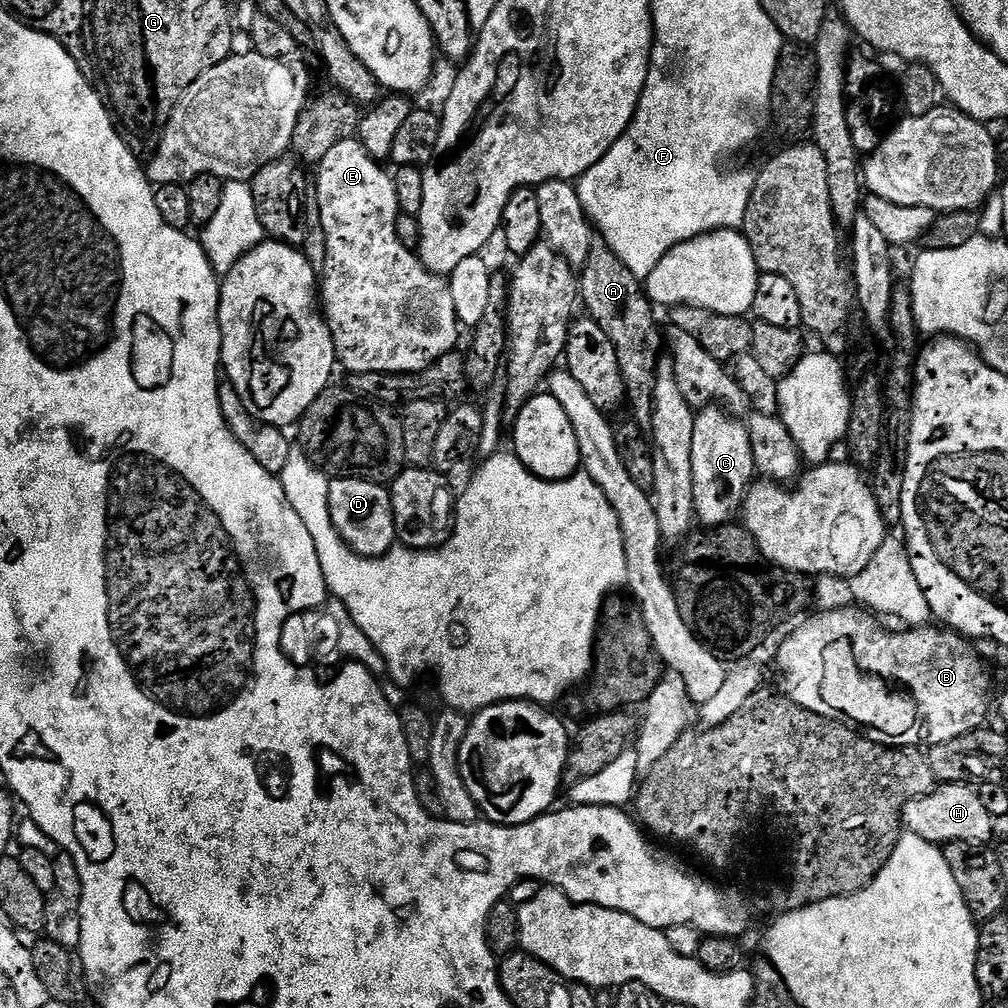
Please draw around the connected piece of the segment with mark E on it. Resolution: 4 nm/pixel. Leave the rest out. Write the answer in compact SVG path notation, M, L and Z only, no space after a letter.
M359 139L343 140L322 158L318 165L320 177L314 180L314 204L320 207L318 219L322 230L326 234L326 262L322 269L322 279L318 284L318 296L322 301L322 311L324 319L328 322L328 329L332 332L332 341L336 347L336 359L341 369L345 368L345 373L359 373L366 371L378 372L420 372L428 368L436 360L442 358L444 354L457 347L456 339L462 333L462 325L456 318L454 310L454 298L448 289L448 280L442 276L436 276L429 268L424 267L419 255L413 249L407 248L399 241L398 230L396 229L396 219L401 214L398 194L396 193L396 182L391 171L384 169L385 165L369 154Z

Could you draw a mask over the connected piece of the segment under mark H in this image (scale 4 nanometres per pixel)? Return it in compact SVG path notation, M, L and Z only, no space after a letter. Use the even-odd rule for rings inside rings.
M941 783L930 794L906 802L903 827L926 838L926 842L943 846L950 842L978 842L988 844L992 836L994 817L982 806L977 789L971 783Z

